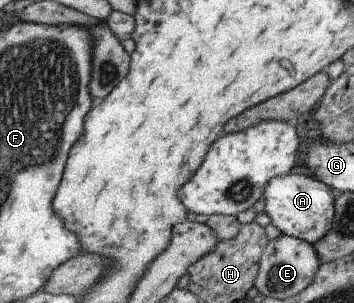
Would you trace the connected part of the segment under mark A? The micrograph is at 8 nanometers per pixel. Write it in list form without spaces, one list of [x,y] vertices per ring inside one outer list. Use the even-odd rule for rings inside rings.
[[[288,173],[283,177],[271,178],[264,187],[263,213],[274,228],[282,235],[296,237],[315,245],[330,230],[335,211],[334,191],[315,178]]]

